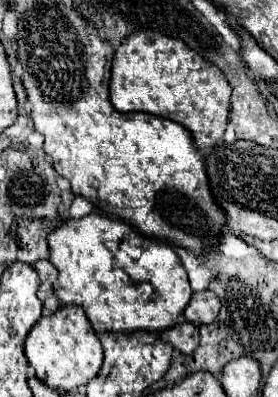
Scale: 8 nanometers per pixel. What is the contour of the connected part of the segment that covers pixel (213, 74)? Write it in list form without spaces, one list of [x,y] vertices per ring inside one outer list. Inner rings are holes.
[[[141,30],[123,40],[113,56],[109,92],[119,112],[147,112],[185,126],[199,150],[213,148],[229,122],[231,86],[225,76],[185,42],[161,32]]]

